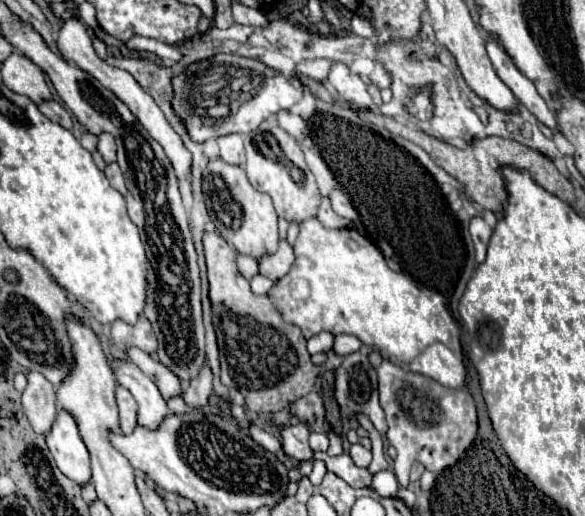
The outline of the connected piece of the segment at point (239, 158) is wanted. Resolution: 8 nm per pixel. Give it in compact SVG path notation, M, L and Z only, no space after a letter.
M242 134L220 136L218 138L218 148L220 148L220 158L224 162L244 166L246 154L244 154L244 144L242 144Z

